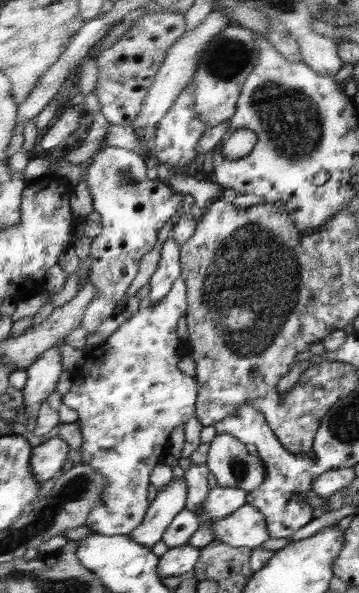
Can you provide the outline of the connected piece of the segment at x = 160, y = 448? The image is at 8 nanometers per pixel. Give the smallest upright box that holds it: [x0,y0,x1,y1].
[62,277,199,536]

